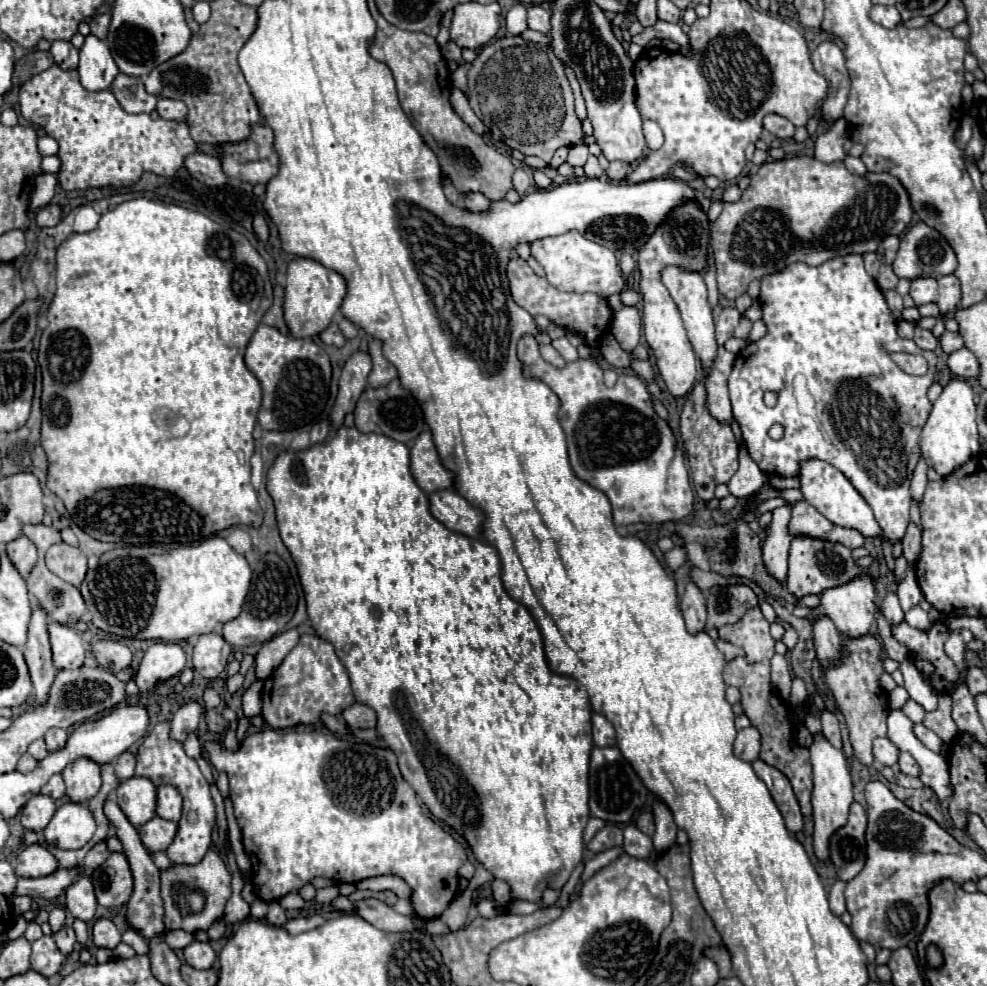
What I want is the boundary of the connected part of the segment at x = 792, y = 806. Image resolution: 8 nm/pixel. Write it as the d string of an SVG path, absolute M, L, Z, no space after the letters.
M762 760L752 762L752 768L758 774L758 778L762 778L764 784L768 786L768 790L770 790L770 794L772 794L778 810L784 816L786 828L792 834L800 832L802 830L802 814L800 814L800 806L798 806L798 800L796 800L796 796L792 792L792 786L790 786L788 778L780 770L768 766Z

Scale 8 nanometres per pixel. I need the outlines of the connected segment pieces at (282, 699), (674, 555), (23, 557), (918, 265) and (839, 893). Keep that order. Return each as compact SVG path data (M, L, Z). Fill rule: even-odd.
M302 634L282 664L264 680L262 718L272 728L292 728L298 724L322 724L322 714L338 716L354 704L352 688L344 666L330 642L316 634Z
M674 546L672 550L668 550L668 552L664 554L666 566L668 566L672 572L676 572L680 566L684 566L684 564L686 564L686 558L688 558L688 554L686 554L686 548L684 548L684 546Z
M18 536L16 540L6 544L6 554L12 560L12 564L20 570L20 574L26 578L36 564L36 546L30 538Z
M924 222L914 224L912 228L906 230L906 234L900 236L900 250L892 264L894 274L898 278L906 278L906 280L916 280L916 278L926 278L926 276L942 278L946 274L952 274L956 270L956 266L958 266L956 254L950 248L950 244L946 242L946 238L938 230L926 226Z
M836 882L830 890L830 910L834 916L842 916L846 912L846 906L844 906L844 888L846 884L844 882Z

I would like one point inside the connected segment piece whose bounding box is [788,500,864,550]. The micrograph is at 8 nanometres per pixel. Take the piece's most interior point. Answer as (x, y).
(806, 521)

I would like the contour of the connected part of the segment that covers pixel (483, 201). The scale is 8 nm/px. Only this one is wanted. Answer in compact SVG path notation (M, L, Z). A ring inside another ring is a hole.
M468 194L462 202L470 212L488 212L492 204L492 200L488 200L484 194Z

